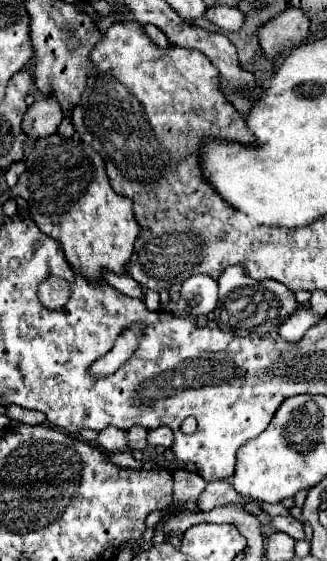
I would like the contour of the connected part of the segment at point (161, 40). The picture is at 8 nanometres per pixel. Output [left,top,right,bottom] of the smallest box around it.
[144,24,170,48]

